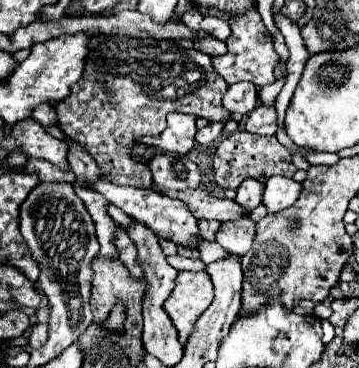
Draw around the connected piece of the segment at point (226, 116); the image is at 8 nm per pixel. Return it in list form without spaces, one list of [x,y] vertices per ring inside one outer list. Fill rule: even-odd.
[[[92,36],[88,44],[88,56],[84,62],[84,74],[82,78],[72,86],[72,92],[68,100],[62,100],[56,106],[58,122],[64,134],[78,142],[84,150],[88,150],[98,168],[102,172],[108,172],[108,180],[116,180],[116,184],[124,186],[136,186],[136,188],[148,188],[152,184],[152,176],[148,168],[140,168],[142,164],[136,164],[132,156],[134,138],[140,136],[158,136],[166,128],[166,116],[174,110],[178,112],[194,112],[198,118],[206,118],[208,122],[226,122],[230,120],[230,112],[224,112],[220,100],[222,94],[228,90],[228,84],[212,72],[210,56],[194,50],[194,48],[182,48],[176,40],[156,40],[156,38],[128,38],[128,36]],[[164,88],[174,88],[176,94],[168,98],[164,94]]]

